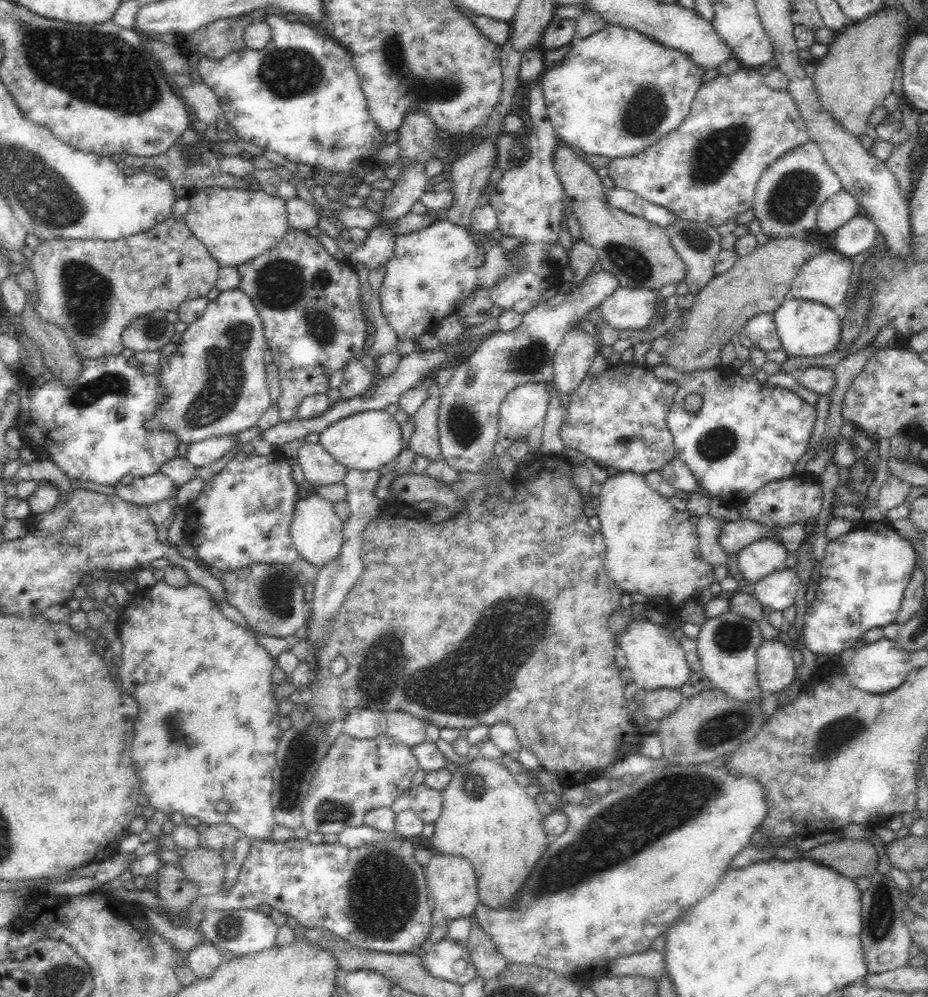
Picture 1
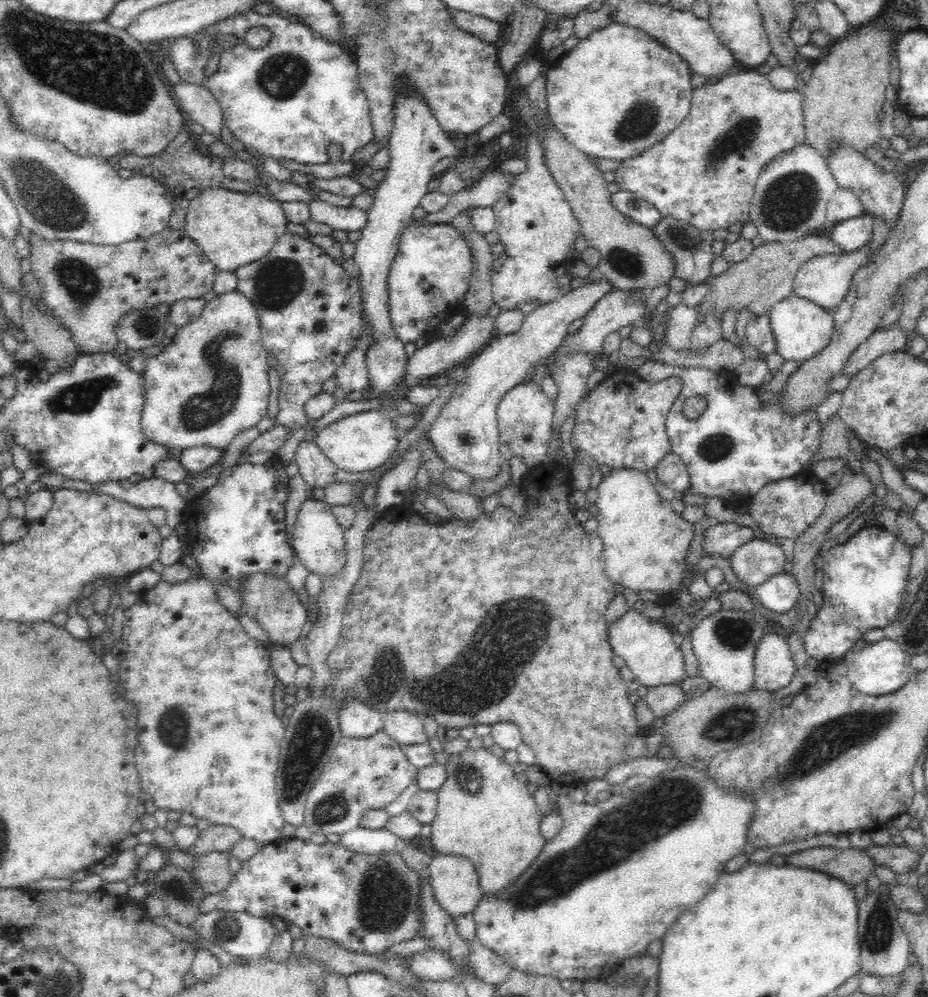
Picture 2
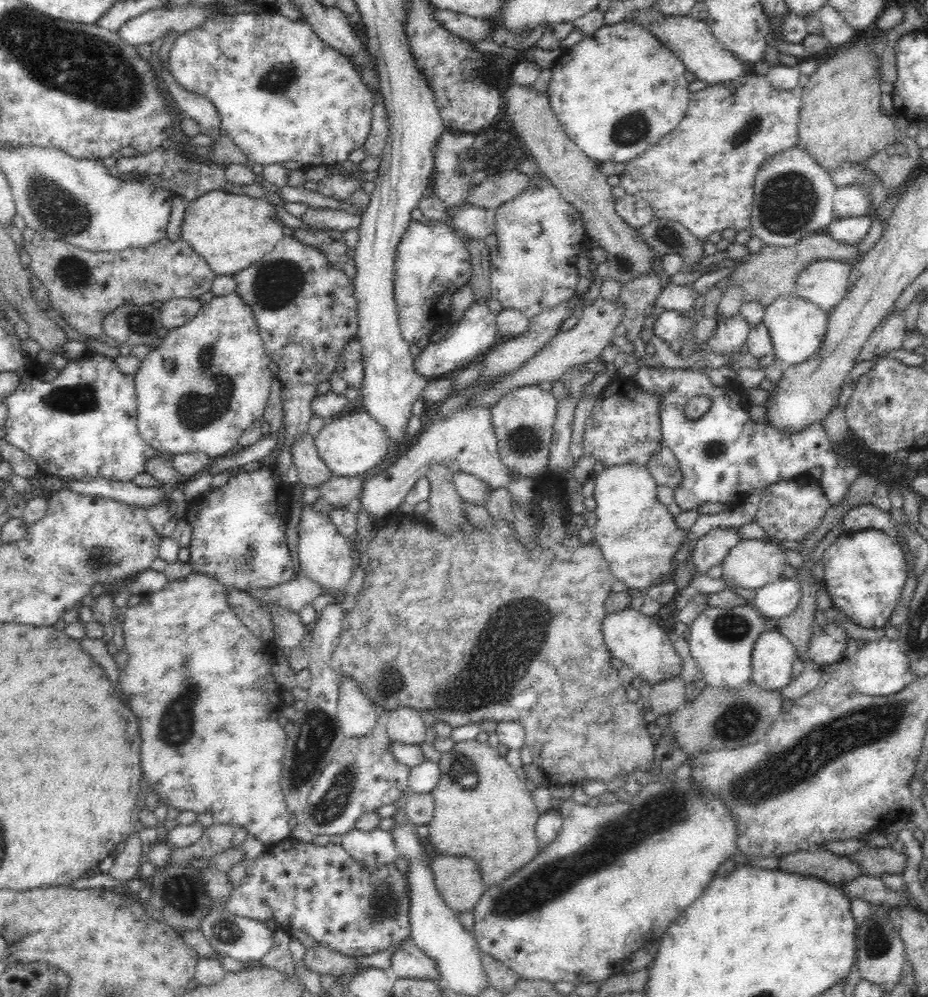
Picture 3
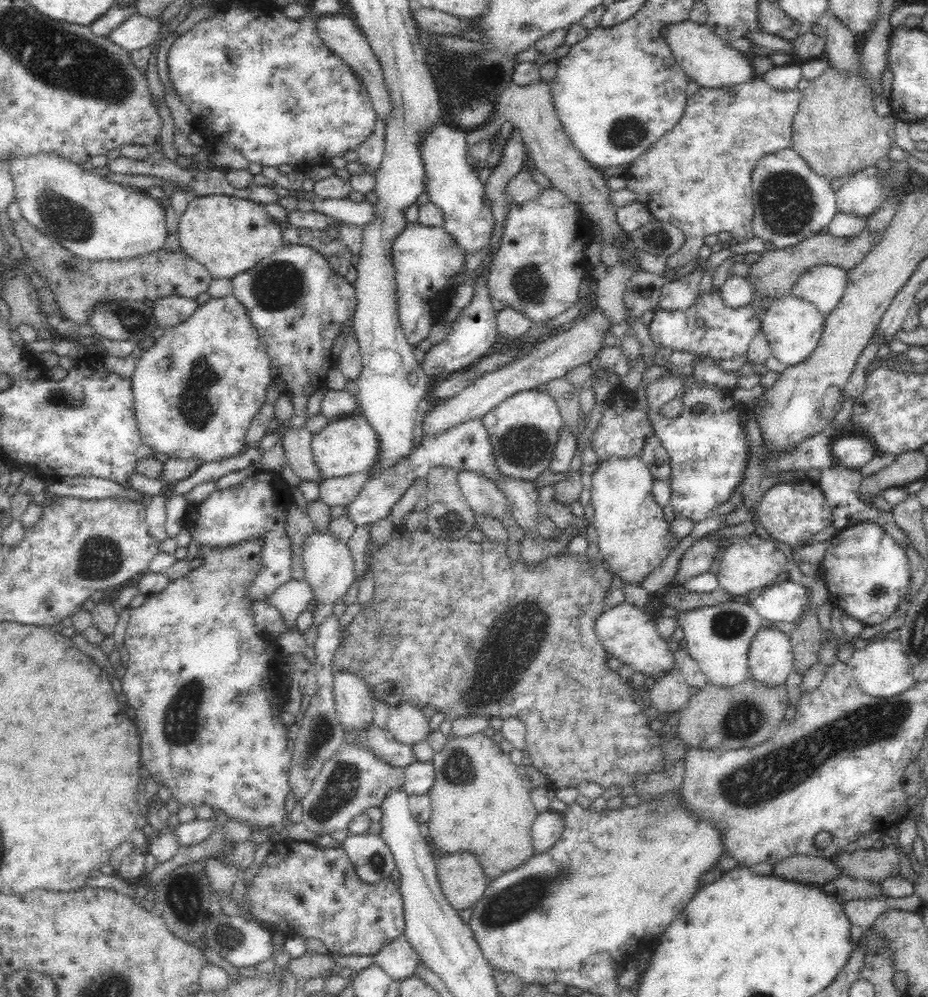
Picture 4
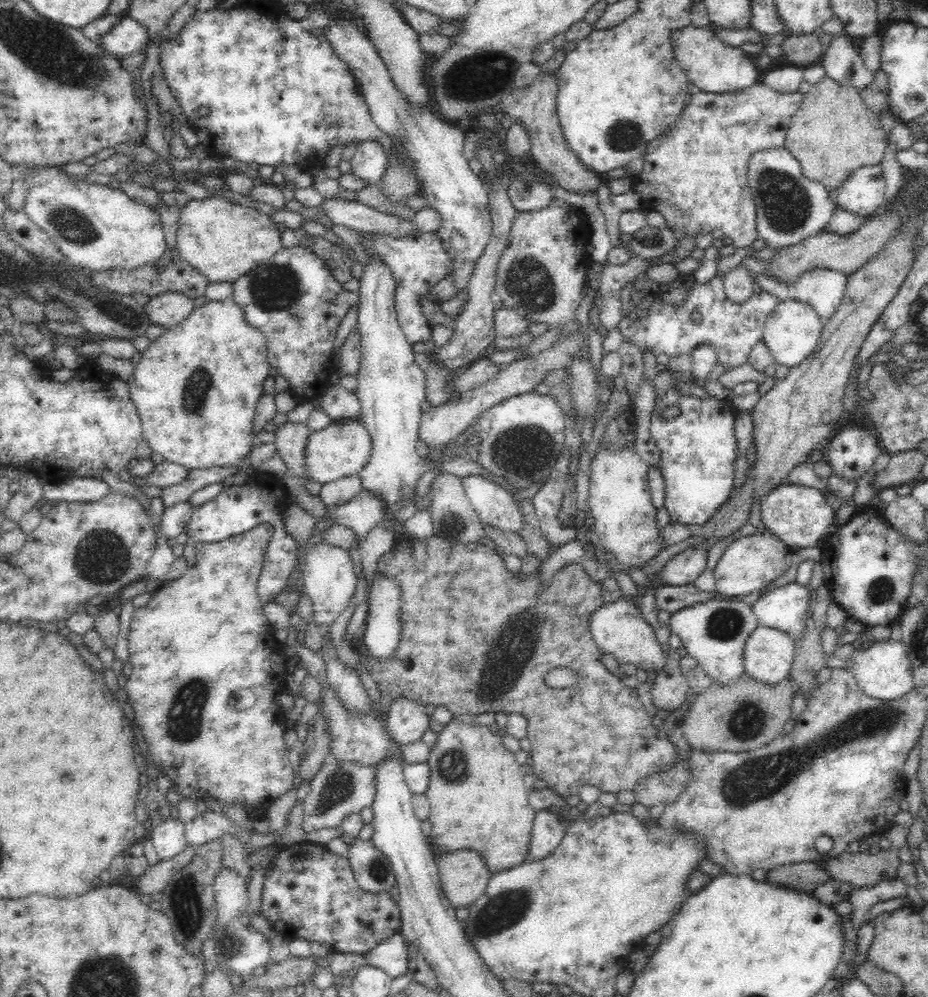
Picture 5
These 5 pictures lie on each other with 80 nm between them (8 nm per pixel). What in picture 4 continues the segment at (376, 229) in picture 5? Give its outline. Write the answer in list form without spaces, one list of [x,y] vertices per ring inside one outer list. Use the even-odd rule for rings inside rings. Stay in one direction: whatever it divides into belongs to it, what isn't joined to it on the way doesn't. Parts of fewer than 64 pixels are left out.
[[[314,194],[314,210],[332,218],[338,225],[354,225],[364,228],[376,222],[376,212],[368,201],[352,201],[346,198],[320,198]]]

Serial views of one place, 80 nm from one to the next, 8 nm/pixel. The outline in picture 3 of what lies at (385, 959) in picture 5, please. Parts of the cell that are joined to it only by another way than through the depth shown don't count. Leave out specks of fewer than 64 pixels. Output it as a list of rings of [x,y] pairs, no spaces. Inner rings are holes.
[[[408,937],[392,948],[397,950],[392,952],[388,972],[395,979],[411,977],[434,981],[440,978],[434,960],[427,958],[424,951],[419,950]]]

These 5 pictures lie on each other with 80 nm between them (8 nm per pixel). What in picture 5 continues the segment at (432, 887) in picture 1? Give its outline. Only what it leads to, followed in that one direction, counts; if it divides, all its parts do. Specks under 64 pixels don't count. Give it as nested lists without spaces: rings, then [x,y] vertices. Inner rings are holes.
[[[477,850],[447,851],[435,861],[443,891],[454,909],[473,904],[492,876]]]

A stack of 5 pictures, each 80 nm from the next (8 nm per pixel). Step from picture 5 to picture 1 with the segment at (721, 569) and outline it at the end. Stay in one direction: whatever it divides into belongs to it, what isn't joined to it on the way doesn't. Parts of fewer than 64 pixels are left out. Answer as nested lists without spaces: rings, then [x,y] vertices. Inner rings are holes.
[[[770,539],[748,544],[737,553],[738,569],[748,582],[757,583],[765,576],[787,569],[787,548]]]

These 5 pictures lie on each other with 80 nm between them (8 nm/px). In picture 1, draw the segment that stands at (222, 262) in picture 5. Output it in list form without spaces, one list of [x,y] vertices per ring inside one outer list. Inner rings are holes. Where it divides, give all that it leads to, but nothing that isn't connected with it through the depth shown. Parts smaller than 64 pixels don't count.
[[[208,187],[196,192],[189,198],[189,209],[185,217],[185,224],[191,233],[208,249],[208,252],[222,267],[237,267],[273,247],[288,229],[286,200],[274,197],[259,187],[248,189]]]

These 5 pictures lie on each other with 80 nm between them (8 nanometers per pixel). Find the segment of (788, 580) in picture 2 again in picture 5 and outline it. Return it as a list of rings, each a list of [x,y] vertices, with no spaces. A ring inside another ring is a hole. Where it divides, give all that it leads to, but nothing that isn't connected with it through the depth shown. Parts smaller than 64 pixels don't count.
[[[793,581],[762,595],[751,607],[758,619],[758,624],[780,630],[796,642],[803,637],[808,621],[812,619],[813,603],[810,603],[808,595],[809,591],[805,586]]]

